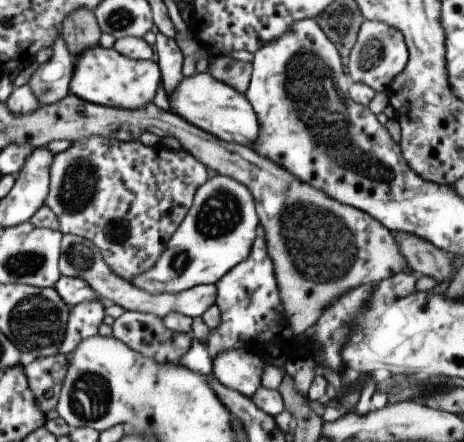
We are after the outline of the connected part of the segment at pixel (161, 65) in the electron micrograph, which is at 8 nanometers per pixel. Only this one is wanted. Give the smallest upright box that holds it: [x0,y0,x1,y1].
[153,33,184,97]

